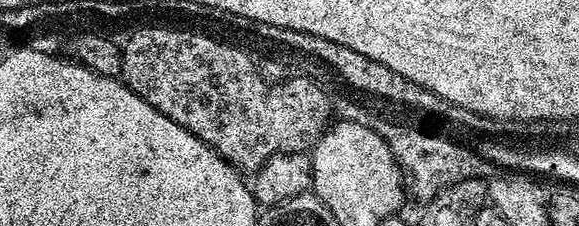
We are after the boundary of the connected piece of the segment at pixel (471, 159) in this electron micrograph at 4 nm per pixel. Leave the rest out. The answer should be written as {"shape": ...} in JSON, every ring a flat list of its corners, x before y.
{"shape":[[383,114,372,123,373,130,387,143,392,155,400,163,408,176,407,188,410,195,427,204,446,188,465,179,484,179,492,173,492,165,478,156,476,149,457,144,447,138,423,132,413,126,403,124,395,117]]}

